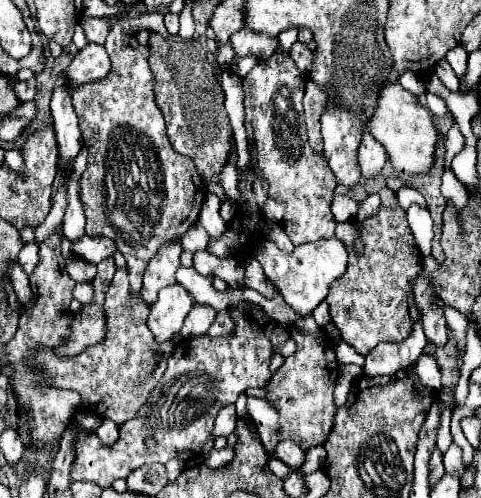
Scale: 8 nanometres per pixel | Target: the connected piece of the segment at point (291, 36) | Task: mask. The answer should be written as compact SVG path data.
M287 29L287 31L283 31L277 39L279 39L279 49L285 49L285 53L289 53L289 49L291 49L291 45L297 41L297 31L299 29Z

